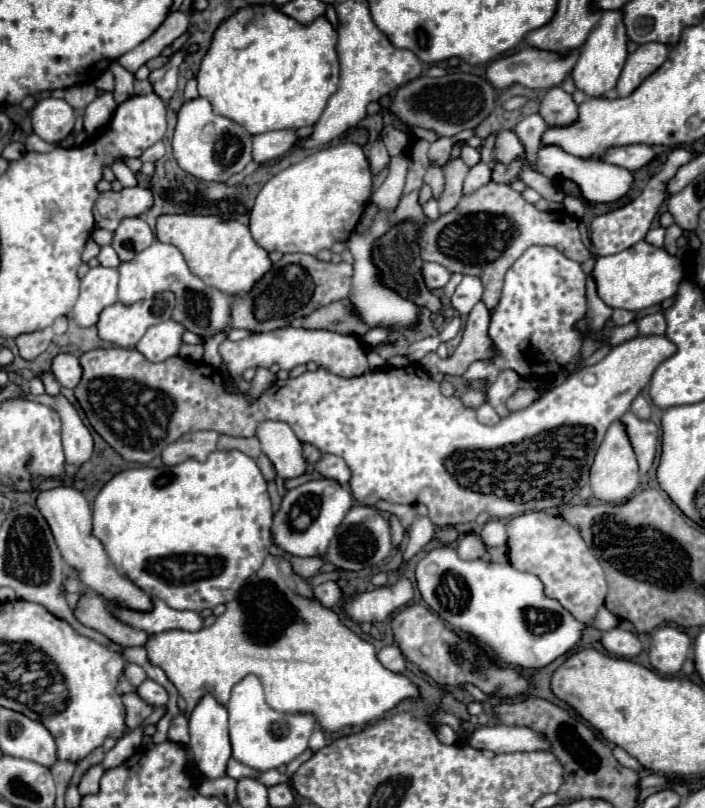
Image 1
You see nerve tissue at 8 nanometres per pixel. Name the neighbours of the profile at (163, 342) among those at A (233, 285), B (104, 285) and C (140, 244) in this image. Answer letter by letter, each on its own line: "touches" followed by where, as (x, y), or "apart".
A: apart
B: apart
C: apart

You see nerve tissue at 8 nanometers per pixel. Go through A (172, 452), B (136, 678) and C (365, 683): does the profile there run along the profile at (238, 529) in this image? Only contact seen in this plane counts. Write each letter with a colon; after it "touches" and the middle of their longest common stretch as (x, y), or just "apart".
A: touches (188, 459)
B: apart
C: touches (247, 579)

